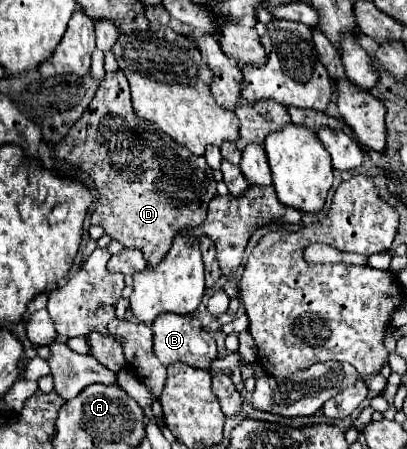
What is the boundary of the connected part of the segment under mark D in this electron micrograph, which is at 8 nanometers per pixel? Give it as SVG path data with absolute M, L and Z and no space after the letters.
M122 71L106 73L86 113L56 145L56 157L70 161L74 167L84 171L88 179L92 179L98 201L94 201L90 221L94 225L102 225L104 231L124 247L142 249L148 265L158 265L156 261L168 253L174 231L194 229L204 223L208 203L216 195L216 179L206 159L190 153L186 147L166 137L166 133L158 131L150 121L144 121L134 113L130 87Z

